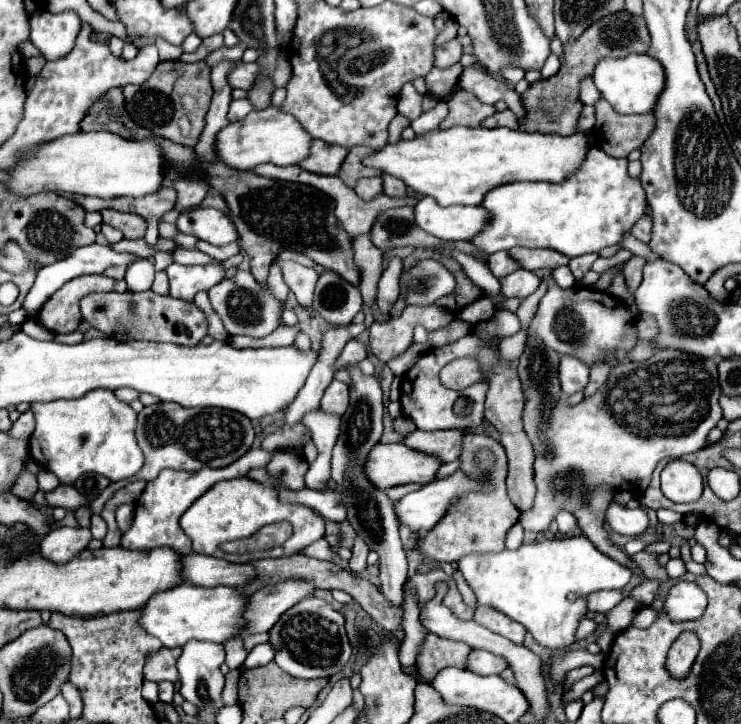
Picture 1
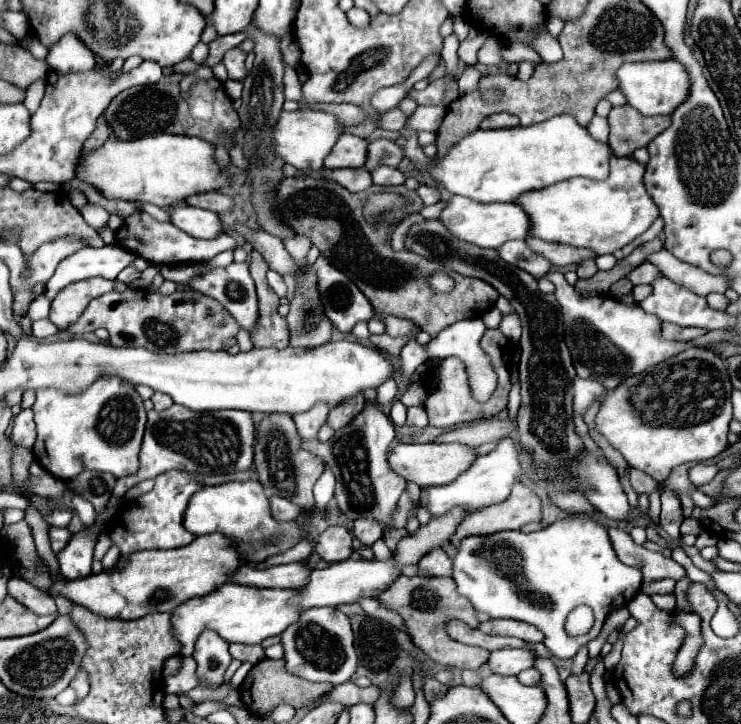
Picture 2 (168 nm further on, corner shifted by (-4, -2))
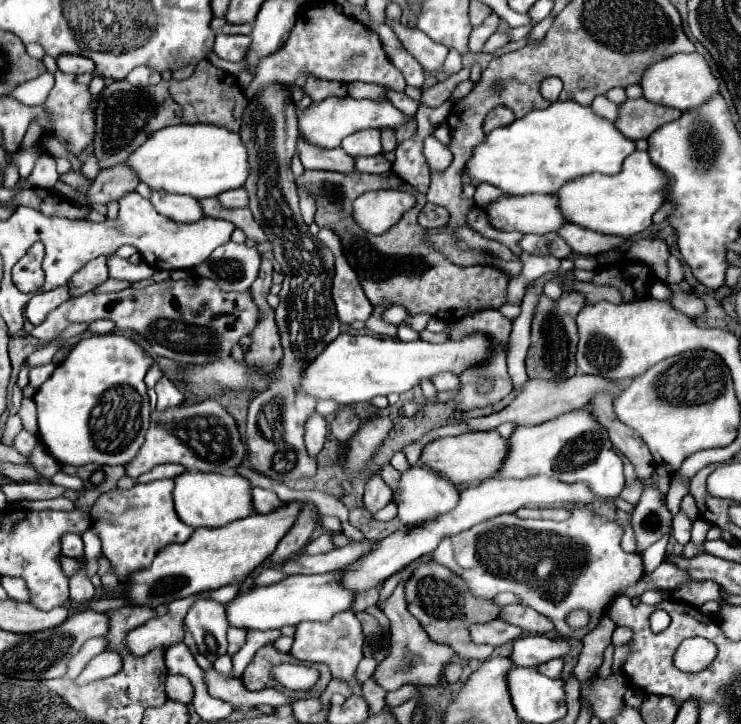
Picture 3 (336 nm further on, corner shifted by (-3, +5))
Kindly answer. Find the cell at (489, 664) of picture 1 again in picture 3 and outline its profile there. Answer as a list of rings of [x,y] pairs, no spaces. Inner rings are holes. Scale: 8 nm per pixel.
[[[544,634],[522,636],[514,642],[510,660],[516,666],[538,666],[552,658],[562,658],[568,654],[568,642],[564,638],[548,638]]]

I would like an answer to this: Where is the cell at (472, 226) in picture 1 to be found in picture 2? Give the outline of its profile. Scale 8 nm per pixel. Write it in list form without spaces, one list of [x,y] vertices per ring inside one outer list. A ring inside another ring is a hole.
[[[453,197],[447,209],[441,213],[441,221],[451,233],[459,235],[459,239],[467,239],[487,249],[499,249],[505,241],[511,241],[511,239],[527,239],[529,229],[531,229],[529,215],[523,211],[521,205],[517,203],[479,203],[467,197]]]

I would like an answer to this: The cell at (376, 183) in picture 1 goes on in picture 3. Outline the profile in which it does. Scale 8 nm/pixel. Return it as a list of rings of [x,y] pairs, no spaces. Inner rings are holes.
[[[298,140],[298,154],[308,170],[330,170],[330,172],[356,172],[356,162],[342,148],[324,150],[304,140]]]

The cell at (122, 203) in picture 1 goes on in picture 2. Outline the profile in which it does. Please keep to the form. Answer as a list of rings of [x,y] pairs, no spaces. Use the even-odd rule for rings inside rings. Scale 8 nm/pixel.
[[[199,193],[199,195],[191,195],[187,197],[187,203],[189,205],[195,205],[195,207],[201,207],[201,209],[209,209],[213,213],[227,213],[235,207],[235,201],[233,197],[229,195],[223,195],[223,193]]]

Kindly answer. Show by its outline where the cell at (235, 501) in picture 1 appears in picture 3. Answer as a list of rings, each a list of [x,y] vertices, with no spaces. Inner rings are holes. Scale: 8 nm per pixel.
[[[184,472],[174,478],[174,506],[176,514],[182,522],[186,522],[192,528],[200,526],[224,526],[232,520],[246,518],[254,514],[252,506],[252,484],[248,478],[244,478],[238,472],[224,472],[224,474],[202,474],[202,472]]]

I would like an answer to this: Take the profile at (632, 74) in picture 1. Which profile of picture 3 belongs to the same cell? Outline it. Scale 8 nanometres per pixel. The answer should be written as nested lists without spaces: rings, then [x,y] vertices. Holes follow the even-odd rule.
[[[698,52],[674,54],[670,58],[664,58],[660,62],[646,66],[646,70],[642,72],[640,86],[646,100],[652,100],[654,104],[678,108],[678,110],[696,108],[702,102],[706,102],[714,92],[718,92],[718,80],[716,76],[712,76],[710,66]]]

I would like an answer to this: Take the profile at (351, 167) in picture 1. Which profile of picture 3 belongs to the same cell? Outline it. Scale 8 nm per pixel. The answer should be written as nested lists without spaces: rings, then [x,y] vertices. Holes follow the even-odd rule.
[[[384,128],[381,130],[382,152],[391,152],[397,146],[396,130],[392,128]]]

